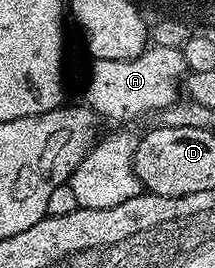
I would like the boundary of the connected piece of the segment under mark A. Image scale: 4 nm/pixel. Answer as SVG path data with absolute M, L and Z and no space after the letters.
M152 44L137 59L92 60L91 74L83 89L82 100L96 117L111 121L131 121L142 113L154 114L174 105L181 97L181 86L188 72L182 48Z

